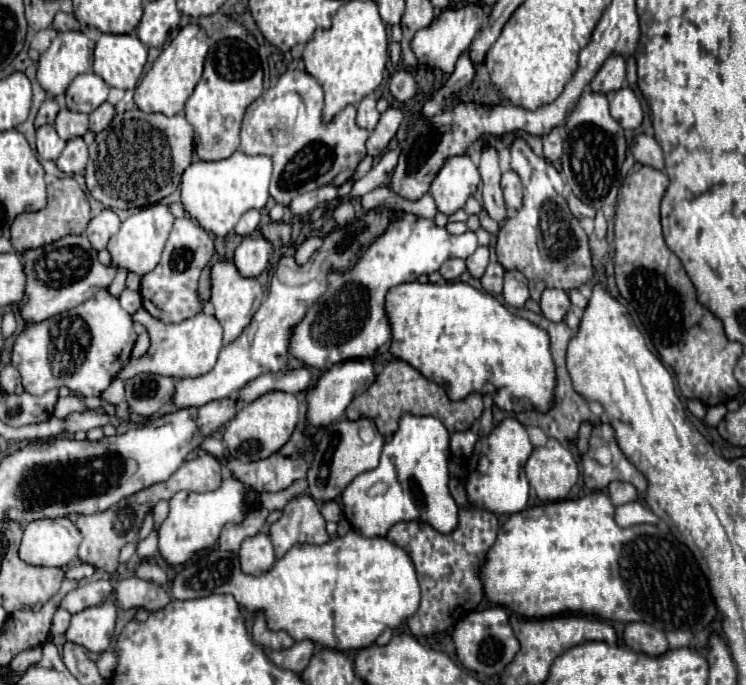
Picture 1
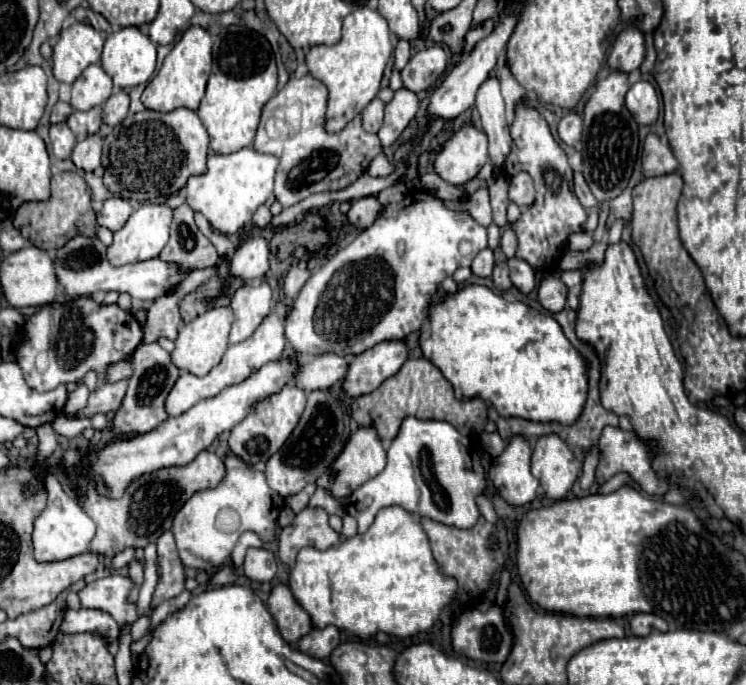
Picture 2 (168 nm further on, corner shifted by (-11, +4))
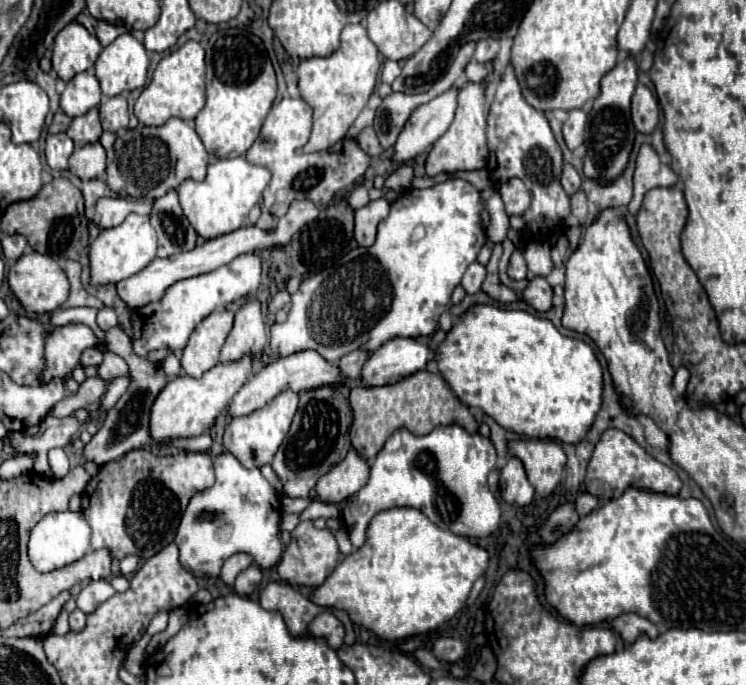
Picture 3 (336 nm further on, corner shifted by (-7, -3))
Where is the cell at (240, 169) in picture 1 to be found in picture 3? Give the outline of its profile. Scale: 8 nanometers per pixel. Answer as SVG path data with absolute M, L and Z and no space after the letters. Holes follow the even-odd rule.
M245 157L217 159L209 165L205 181L187 179L179 185L179 201L185 217L195 227L197 235L203 239L215 239L237 231L247 223L249 211L259 203L267 183L271 181L271 171L261 165L247 163Z

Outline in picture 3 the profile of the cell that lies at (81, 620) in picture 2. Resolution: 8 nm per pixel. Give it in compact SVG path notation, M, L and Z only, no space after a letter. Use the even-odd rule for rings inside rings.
M75 609L75 611L69 615L69 627L71 627L71 631L81 631L81 629L85 627L85 623L87 623L87 615L85 615L83 611Z

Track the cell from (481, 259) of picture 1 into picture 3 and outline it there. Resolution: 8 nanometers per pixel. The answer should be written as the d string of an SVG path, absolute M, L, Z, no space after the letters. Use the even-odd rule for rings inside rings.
M475 261L475 263L471 263L471 267L467 267L461 285L467 293L477 293L481 289L483 281L485 281L485 265Z

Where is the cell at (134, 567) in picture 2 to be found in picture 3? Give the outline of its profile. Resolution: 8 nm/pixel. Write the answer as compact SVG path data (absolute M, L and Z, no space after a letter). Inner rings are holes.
M137 449L117 461L105 463L81 495L81 513L93 531L91 547L109 549L115 559L127 555L149 559L175 539L189 499L213 483L215 475L209 453L177 451L173 455L155 455L149 449Z

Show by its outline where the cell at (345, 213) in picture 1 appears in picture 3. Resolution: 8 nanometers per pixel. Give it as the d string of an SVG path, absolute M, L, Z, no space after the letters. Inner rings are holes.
M377 199L371 201L369 205L361 207L355 211L355 231L353 237L361 247L369 247L375 241L377 225L381 219L385 219L389 213L389 201L387 199Z

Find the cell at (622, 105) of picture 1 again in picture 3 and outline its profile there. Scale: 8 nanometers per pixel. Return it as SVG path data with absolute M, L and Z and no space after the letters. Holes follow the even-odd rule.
M637 85L635 95L631 99L631 119L639 133L653 133L659 121L659 105L653 93L645 85Z

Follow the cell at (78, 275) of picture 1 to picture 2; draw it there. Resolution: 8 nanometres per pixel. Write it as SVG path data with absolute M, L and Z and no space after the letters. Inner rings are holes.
M75 236L61 250L57 250L55 274L59 276L61 286L71 296L91 296L97 292L115 290L119 294L127 292L137 304L141 304L141 302L153 302L159 296L167 294L173 286L179 284L179 280L183 280L183 276L189 274L189 270L183 270L179 264L165 262L161 258L151 258L145 262L135 262L115 268L105 258L105 246L99 242L99 238Z

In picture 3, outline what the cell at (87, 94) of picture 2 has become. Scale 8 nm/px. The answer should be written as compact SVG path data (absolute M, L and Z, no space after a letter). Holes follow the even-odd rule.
M83 71L75 75L61 93L61 109L69 117L85 115L89 109L97 107L99 101L101 101L101 87L93 71Z

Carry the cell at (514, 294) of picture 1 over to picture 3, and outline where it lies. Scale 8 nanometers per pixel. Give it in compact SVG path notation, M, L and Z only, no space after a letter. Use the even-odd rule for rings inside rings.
M519 249L511 255L507 275L509 275L511 279L515 279L515 281L521 281L521 279L527 277L527 265L525 265L525 259L523 259L523 255L521 255Z

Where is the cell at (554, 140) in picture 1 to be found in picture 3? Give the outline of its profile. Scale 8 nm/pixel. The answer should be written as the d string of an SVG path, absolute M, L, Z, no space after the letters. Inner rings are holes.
M575 109L569 111L569 119L563 123L563 139L565 145L573 151L583 143L583 133L585 133L585 113Z

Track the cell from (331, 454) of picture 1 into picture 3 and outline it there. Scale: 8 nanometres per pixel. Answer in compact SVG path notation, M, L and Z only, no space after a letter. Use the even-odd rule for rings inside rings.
M351 449L341 463L319 479L315 491L325 503L341 503L367 485L369 471L369 463L359 455L359 451Z

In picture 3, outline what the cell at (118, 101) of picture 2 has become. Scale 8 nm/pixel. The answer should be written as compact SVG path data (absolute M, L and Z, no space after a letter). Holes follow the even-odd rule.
M121 95L107 99L107 101L99 107L99 113L101 113L103 131L117 131L117 129L121 129L121 127L127 127L127 123L129 123L127 101L125 101L125 97L121 97Z

